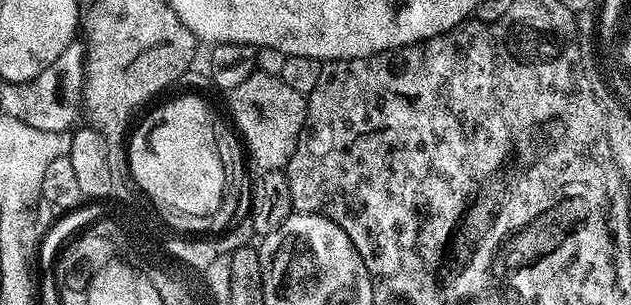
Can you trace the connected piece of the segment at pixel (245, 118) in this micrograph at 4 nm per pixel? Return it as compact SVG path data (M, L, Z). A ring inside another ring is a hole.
M259 70L253 72L242 86L233 88L233 107L236 118L244 128L240 139L248 156L255 156L263 165L260 172L279 172L287 169L290 158L294 154L294 146L298 146L298 138L302 134L302 126L306 122L308 101L298 90L286 86L279 76L271 76Z

